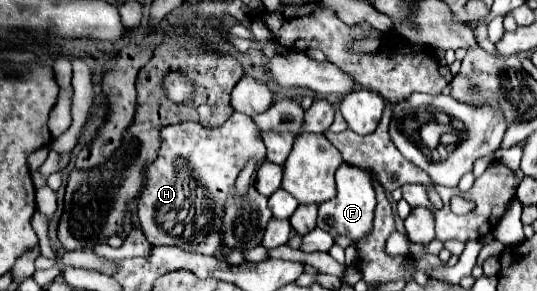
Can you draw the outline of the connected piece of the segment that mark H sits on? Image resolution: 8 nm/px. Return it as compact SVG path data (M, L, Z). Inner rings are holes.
M233 112L219 128L205 128L199 122L179 122L161 130L161 148L157 158L145 166L145 186L139 196L139 222L145 238L153 246L179 246L191 252L215 254L221 248L223 210L229 190L249 158L261 162L265 158L265 144L257 134L257 126L249 116Z

